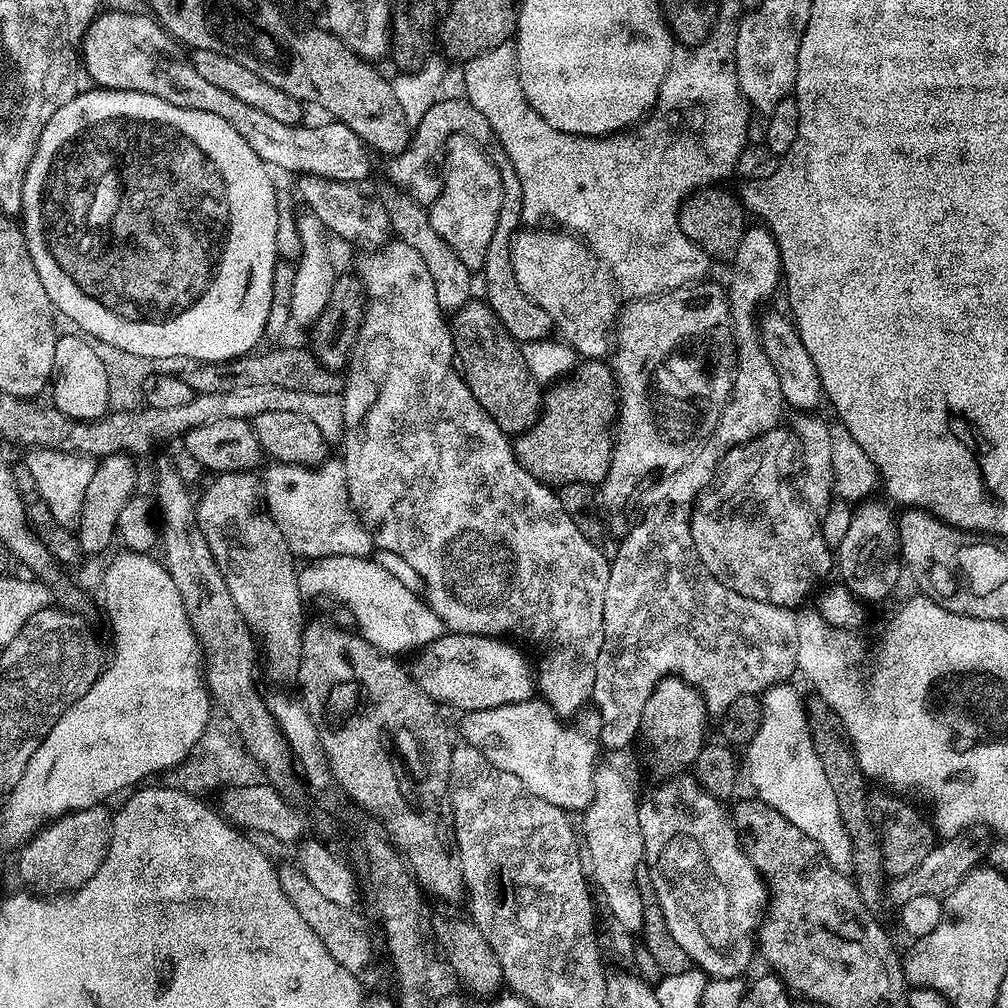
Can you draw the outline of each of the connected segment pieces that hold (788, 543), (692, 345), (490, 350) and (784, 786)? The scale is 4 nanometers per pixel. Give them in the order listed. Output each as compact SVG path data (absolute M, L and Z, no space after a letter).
M784 427L771 428L759 439L728 452L718 479L692 506L692 537L700 561L728 588L746 598L795 609L807 601L804 599L812 591L817 591L816 583L831 568L833 571L834 552L828 549L828 540L820 530L821 521L809 512L800 498L794 483L794 477L802 468L800 441L791 427Z
M707 284L703 285L704 300L695 292L695 287L689 286L660 296L633 299L619 309L614 351L610 356L618 393L618 427L614 432L612 461L602 485L602 504L607 511L609 508L616 512L626 507L651 476L667 478L682 470L710 438L728 404L736 371L736 341L732 338L725 289L721 285L719 288L716 284Z
M473 298L468 303L456 309L450 320L452 329L452 350L455 359L458 361L458 367L468 384L470 394L494 418L494 422L506 434L519 434L524 432L540 416L542 407L542 384L532 376L527 368L526 359L523 357L521 341L516 340L506 326L494 314L494 310L483 299Z
M785 682L782 684L775 684L775 686L769 688L767 692L763 693L762 703L764 705L762 726L758 726L758 734L754 734L754 738L746 745L746 752L748 752L748 764L746 760L746 780L749 780L749 782L752 783L752 788L756 791L753 793L755 793L762 802L774 806L774 810L778 810L778 814L782 814L791 824L798 826L798 830L802 830L802 834L814 838L814 842L818 842L818 846L824 851L824 856L835 868L841 870L847 869L852 862L852 839L848 835L847 827L840 816L840 810L838 808L838 802L836 801L834 790L830 790L830 782L826 782L826 770L822 770L822 762L818 758L818 754L812 745L810 730L808 729L808 713L806 711L805 697L803 695L800 697L799 690L792 685L792 682Z

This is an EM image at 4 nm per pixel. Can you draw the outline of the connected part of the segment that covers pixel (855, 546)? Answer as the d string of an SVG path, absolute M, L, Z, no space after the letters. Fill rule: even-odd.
M864 502L848 520L848 529L840 540L838 548L839 579L859 597L880 599L896 588L900 576L896 571L902 568L898 559L898 520L888 508L875 508L872 502Z

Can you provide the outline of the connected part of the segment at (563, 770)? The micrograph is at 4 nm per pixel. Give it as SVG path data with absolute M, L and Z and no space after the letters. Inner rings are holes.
M542 698L465 712L459 719L459 739L486 754L498 770L514 774L538 798L569 814L583 813L590 806L598 767L597 741L572 728L564 728L565 721Z

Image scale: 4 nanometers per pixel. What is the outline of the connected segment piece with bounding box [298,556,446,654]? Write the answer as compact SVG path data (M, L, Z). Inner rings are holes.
M324 556L321 560L308 560L298 571L298 586L305 598L320 596L342 602L356 616L356 628L359 635L369 640L381 652L389 654L411 653L424 645L434 642L439 636L445 635L443 622L434 614L434 610L417 593L408 592L397 578L389 571L378 566L371 558L357 558L355 556Z

